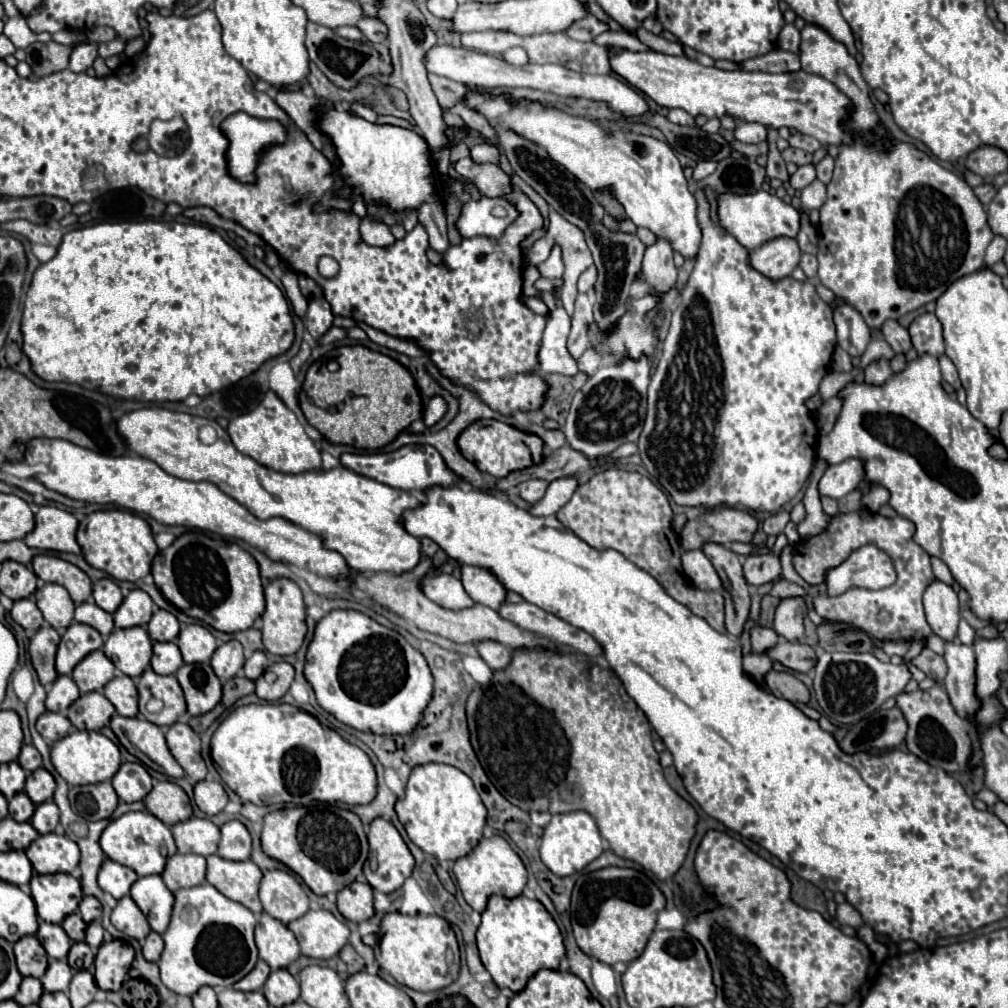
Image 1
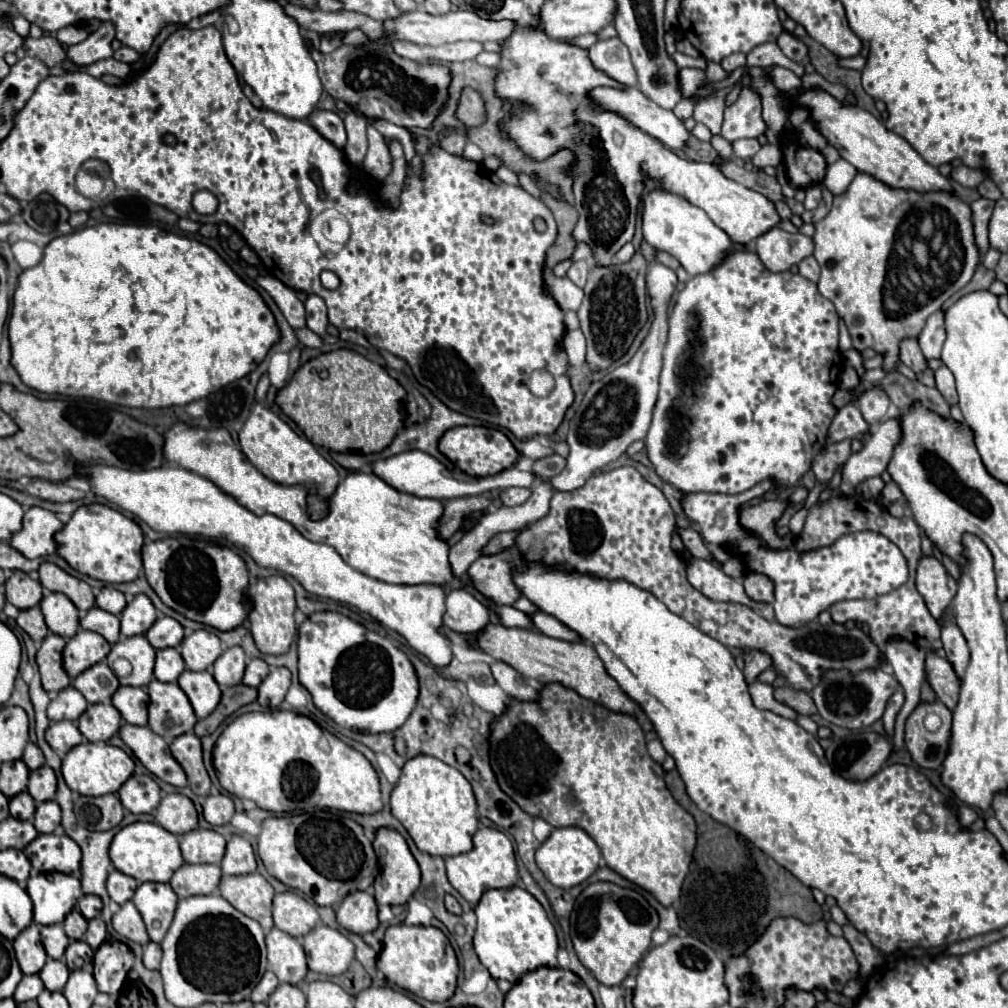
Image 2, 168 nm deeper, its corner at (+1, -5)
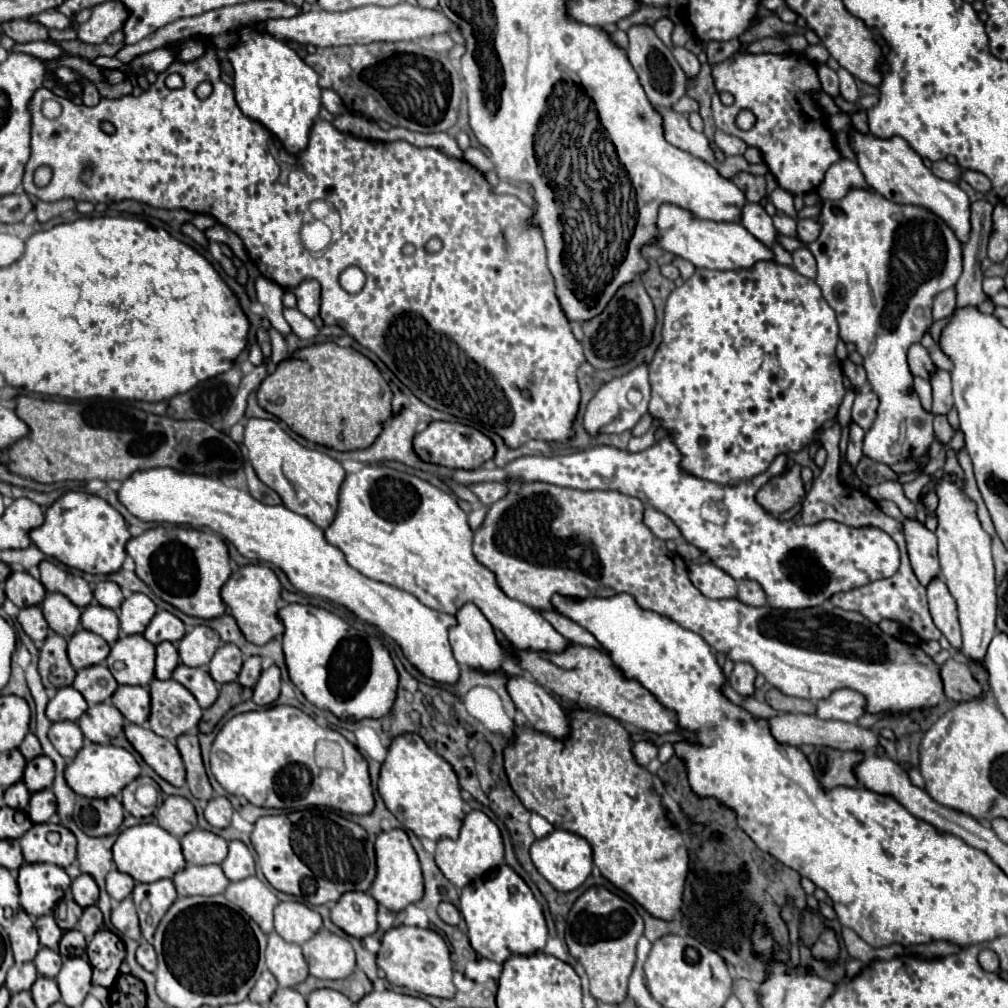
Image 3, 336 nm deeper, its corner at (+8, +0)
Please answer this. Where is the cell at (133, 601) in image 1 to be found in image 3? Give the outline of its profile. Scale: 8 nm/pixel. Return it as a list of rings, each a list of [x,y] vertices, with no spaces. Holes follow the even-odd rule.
[[[132,594],[120,606],[120,628],[124,634],[142,634],[156,614],[156,604],[146,594]]]

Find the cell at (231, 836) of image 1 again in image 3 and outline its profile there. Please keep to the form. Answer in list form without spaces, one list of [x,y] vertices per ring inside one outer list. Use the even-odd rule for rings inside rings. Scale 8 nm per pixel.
[[[238,840],[230,842],[228,856],[220,866],[222,866],[224,874],[228,876],[228,880],[232,880],[232,882],[238,882],[238,880],[244,880],[244,878],[256,874],[256,862],[254,862],[250,850]]]

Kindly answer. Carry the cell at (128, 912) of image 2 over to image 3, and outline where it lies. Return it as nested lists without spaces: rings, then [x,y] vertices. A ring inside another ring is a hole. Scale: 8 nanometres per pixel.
[[[124,898],[114,910],[112,910],[112,924],[122,932],[126,934],[128,938],[140,942],[142,934],[140,934],[140,926],[138,926],[138,914],[136,914],[136,908],[134,908],[134,902],[132,898]]]

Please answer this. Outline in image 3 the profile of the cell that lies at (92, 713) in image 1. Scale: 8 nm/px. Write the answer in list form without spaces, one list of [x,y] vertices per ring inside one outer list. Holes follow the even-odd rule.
[[[110,702],[90,706],[78,720],[82,734],[96,744],[110,744],[124,730],[124,716]]]

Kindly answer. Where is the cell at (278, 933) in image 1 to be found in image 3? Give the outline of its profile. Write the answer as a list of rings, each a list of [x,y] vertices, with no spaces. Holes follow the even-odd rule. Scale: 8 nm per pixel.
[[[276,932],[268,936],[266,966],[276,976],[280,988],[294,988],[308,976],[308,966],[298,944],[288,944]]]

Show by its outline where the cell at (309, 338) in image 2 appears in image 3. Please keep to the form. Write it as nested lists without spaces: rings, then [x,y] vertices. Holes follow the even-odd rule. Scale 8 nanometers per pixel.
[[[258,276],[254,280],[254,286],[256,286],[256,298],[264,306],[264,312],[266,312],[268,322],[280,334],[290,334],[292,330],[290,330],[288,322],[282,316],[282,294],[284,294],[282,288],[276,282],[272,282],[272,280],[264,278],[264,276]]]

